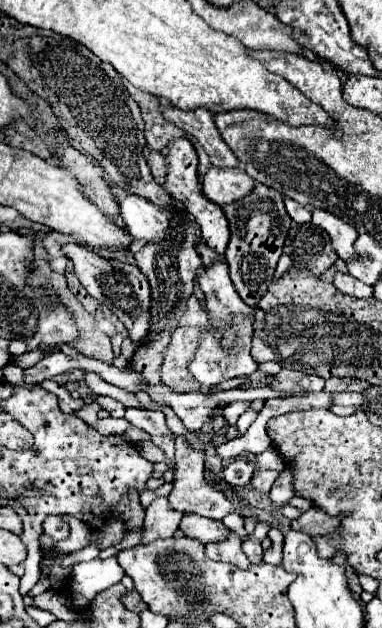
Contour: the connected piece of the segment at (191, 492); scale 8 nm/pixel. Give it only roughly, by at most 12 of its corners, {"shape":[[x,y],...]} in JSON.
{"shape":[[176,437],[174,489],[168,503],[182,515],[246,519],[204,479],[204,451]]}

